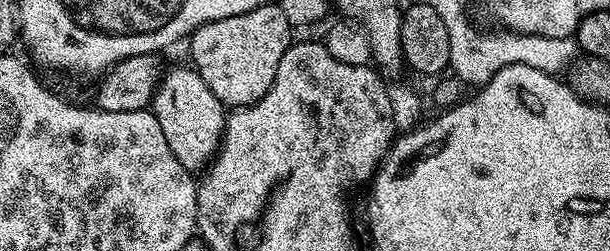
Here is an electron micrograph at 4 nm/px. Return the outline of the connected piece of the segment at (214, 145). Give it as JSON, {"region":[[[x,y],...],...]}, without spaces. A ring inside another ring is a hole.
{"region":[[[173,69],[164,74],[153,96],[151,111],[155,119],[159,119],[159,127],[163,127],[163,135],[167,139],[167,147],[171,147],[171,155],[183,163],[190,171],[201,171],[217,156],[221,147],[221,136],[225,133],[226,106],[221,104],[215,95],[211,95],[211,87],[203,83],[196,69]]]}

